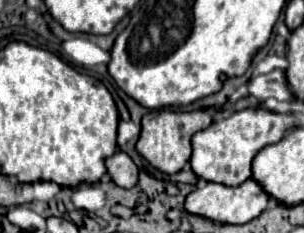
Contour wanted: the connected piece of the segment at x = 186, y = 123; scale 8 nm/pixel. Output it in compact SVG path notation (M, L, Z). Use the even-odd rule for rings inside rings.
M215 108L193 110L193 112L177 112L177 110L151 110L141 120L141 136L135 144L135 150L159 172L175 174L179 172L187 160L191 158L191 136L199 130L205 130L213 120Z

